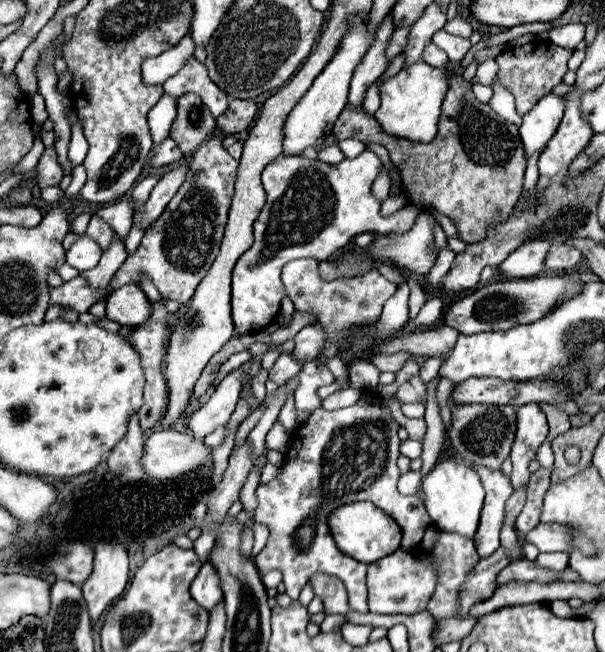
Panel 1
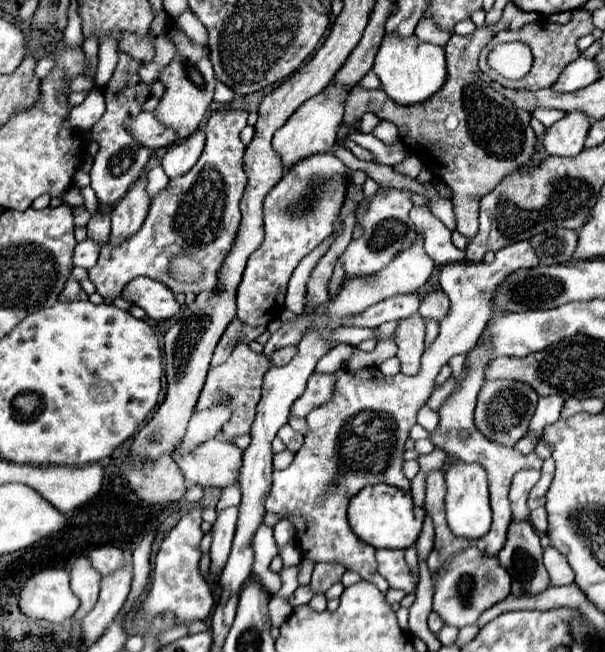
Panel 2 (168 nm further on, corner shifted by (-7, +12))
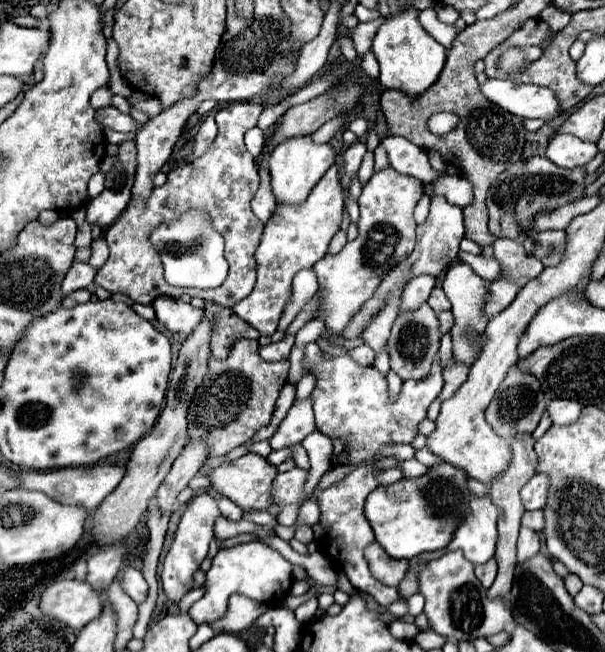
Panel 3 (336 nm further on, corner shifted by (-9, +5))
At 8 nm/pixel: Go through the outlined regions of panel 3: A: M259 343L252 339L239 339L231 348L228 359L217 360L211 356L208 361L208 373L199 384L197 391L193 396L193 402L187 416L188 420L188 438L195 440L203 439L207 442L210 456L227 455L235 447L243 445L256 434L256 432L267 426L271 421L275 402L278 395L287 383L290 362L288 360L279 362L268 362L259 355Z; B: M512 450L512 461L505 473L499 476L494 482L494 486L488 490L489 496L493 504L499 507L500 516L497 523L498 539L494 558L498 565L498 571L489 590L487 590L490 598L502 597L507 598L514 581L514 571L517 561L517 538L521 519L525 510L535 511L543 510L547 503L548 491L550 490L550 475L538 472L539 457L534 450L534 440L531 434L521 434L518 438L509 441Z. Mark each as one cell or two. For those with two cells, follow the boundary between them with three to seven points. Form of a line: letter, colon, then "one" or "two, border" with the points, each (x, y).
A: one
B: two, border (538, 472), (519, 491), (522, 505), (526, 509)

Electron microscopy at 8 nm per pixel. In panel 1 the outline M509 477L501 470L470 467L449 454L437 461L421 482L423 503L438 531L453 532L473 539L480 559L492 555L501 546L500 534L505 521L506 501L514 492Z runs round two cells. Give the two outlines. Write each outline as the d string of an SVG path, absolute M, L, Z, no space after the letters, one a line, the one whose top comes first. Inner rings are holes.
M451 453L437 461L434 468L426 473L420 491L426 511L438 531L453 532L473 539L485 499L485 490L474 467L466 465Z
M482 466L474 467L474 470L478 473L485 490L478 529L473 536L474 547L480 559L483 559L501 546L500 534L506 516L506 501L512 496L515 488L501 470L494 471Z

